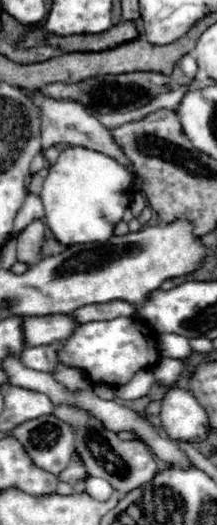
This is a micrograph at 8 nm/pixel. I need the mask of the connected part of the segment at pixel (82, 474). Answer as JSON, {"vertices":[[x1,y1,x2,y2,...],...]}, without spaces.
{"vertices":[[73,453,69,467,61,473,61,477,59,477,59,479,61,479,61,481,65,481,65,483,69,483,69,485,75,485,77,481,85,481,85,479,89,479,87,467,83,465,83,461,81,461,81,457,79,457,77,453]]}

